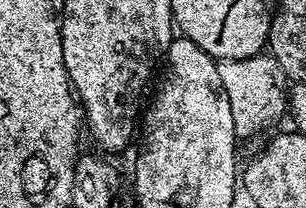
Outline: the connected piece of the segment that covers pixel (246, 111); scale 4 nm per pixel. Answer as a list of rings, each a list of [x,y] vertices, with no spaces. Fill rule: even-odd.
[[[263,52],[250,59],[221,61],[219,66],[224,94],[230,101],[230,115],[234,115],[237,138],[250,137],[259,129],[274,124],[283,113],[285,116],[290,105],[290,82],[271,55]]]

